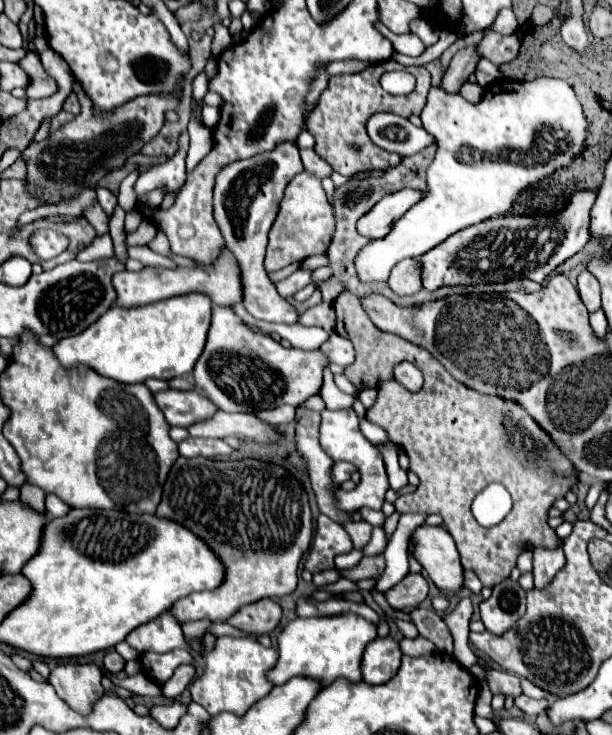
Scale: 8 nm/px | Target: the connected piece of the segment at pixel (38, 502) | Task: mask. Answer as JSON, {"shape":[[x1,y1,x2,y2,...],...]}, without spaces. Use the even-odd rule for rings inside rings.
{"shape":[[24,484,22,486,22,504,26,504,28,508,36,510,36,512,46,512,44,510,44,490,40,490,38,486,32,486,32,484]]}

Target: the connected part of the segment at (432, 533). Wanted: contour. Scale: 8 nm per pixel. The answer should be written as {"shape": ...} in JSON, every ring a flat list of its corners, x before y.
{"shape":[[418,526,412,538,416,540,414,556,422,564,422,568,428,572,432,582,438,586,438,590,444,594,456,594,464,586,464,568,448,530,442,526]]}

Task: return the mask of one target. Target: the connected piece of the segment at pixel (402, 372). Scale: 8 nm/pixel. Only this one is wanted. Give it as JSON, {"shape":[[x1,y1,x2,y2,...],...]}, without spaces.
{"shape":[[410,362,397,364,394,368,394,376,402,386,406,386,412,392,418,392,423,386,424,378,421,371]]}

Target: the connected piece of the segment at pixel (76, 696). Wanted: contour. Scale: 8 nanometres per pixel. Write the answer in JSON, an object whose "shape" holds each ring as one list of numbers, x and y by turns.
{"shape":[[60,664,48,676,48,682,56,688,60,698,84,716,88,716,94,702,104,696,100,680,102,672,96,664]]}

